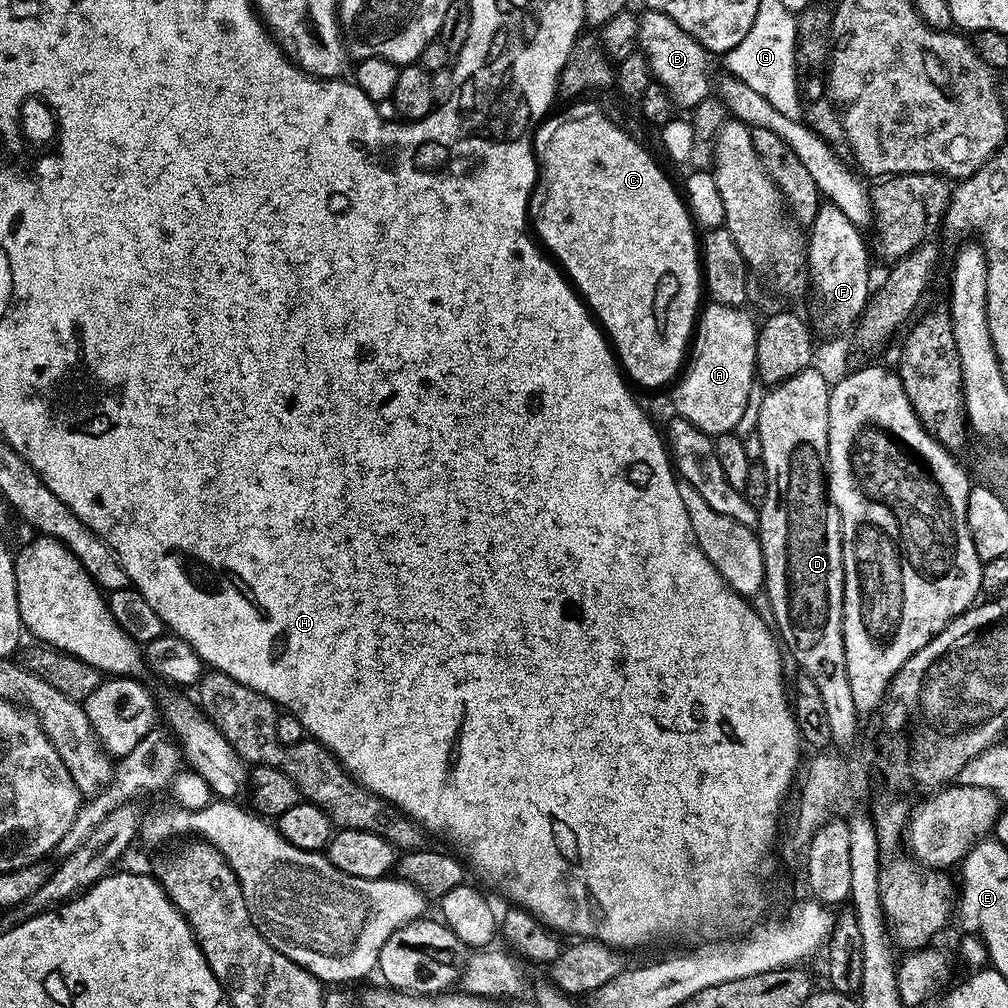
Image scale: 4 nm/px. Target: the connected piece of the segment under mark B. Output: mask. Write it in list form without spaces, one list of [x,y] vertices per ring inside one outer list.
[[[645,11],[640,16],[639,47],[648,64],[652,68],[655,83],[662,85],[672,96],[677,109],[695,110],[703,100],[707,100],[714,92],[712,80],[712,64],[710,53],[686,30],[682,30],[666,14]]]

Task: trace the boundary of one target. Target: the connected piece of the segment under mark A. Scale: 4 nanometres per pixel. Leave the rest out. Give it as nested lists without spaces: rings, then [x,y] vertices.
[[[709,303],[701,313],[700,321],[698,324],[698,333],[696,341],[692,346],[692,357],[689,359],[687,368],[683,373],[681,379],[677,381],[677,384],[671,389],[672,392],[672,404],[676,411],[674,411],[679,417],[688,420],[690,423],[701,429],[706,435],[719,438],[724,435],[729,435],[734,431],[737,431],[738,424],[743,420],[750,400],[752,398],[752,392],[754,390],[754,378],[758,376],[758,365],[759,365],[759,327],[756,326],[753,318],[747,313],[748,310],[741,307],[726,306],[722,304]]]

